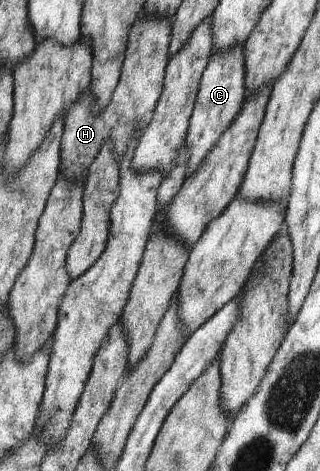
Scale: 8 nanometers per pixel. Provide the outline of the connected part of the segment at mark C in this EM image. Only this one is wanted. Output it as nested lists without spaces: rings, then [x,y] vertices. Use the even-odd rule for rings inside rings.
[[[232,46],[232,50],[216,52],[209,56],[199,80],[198,94],[195,97],[194,108],[191,110],[190,124],[187,125],[186,141],[183,146],[187,150],[186,176],[194,174],[204,164],[204,156],[218,142],[220,134],[230,126],[230,123],[240,112],[244,100],[244,58],[243,46]]]

